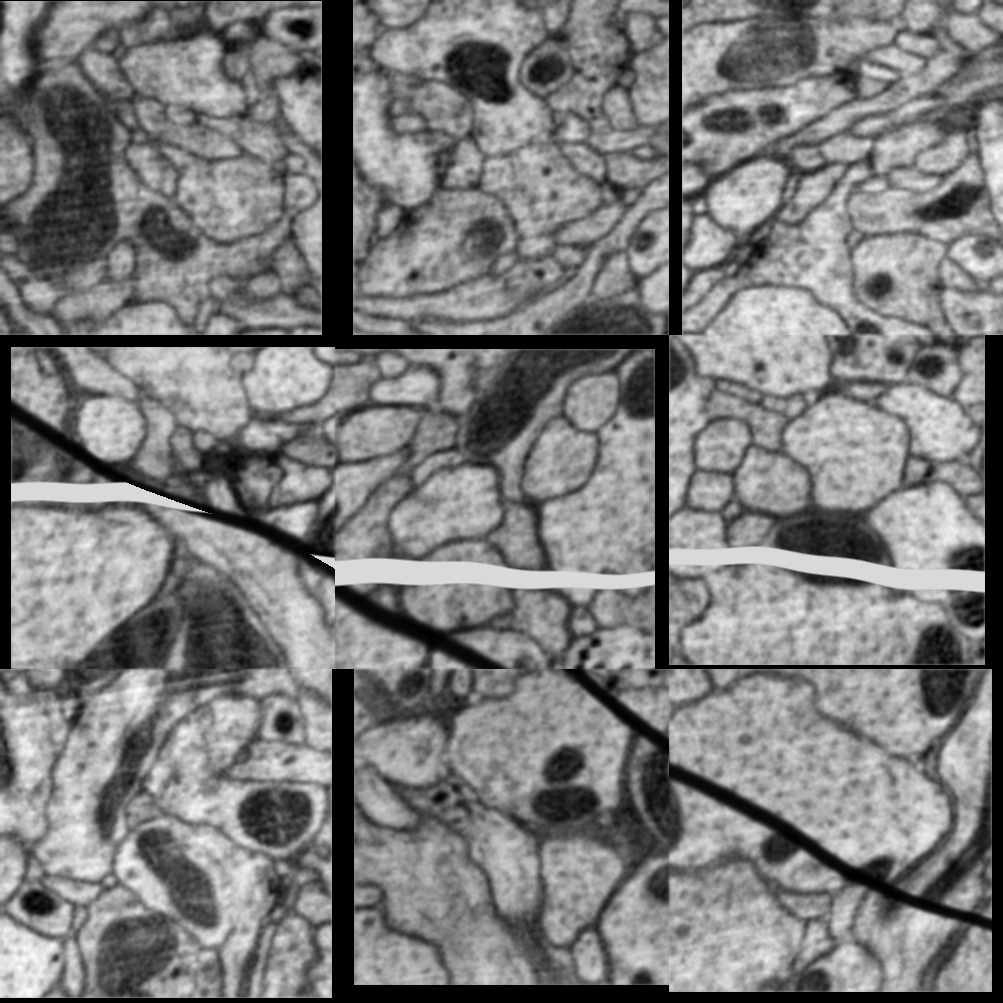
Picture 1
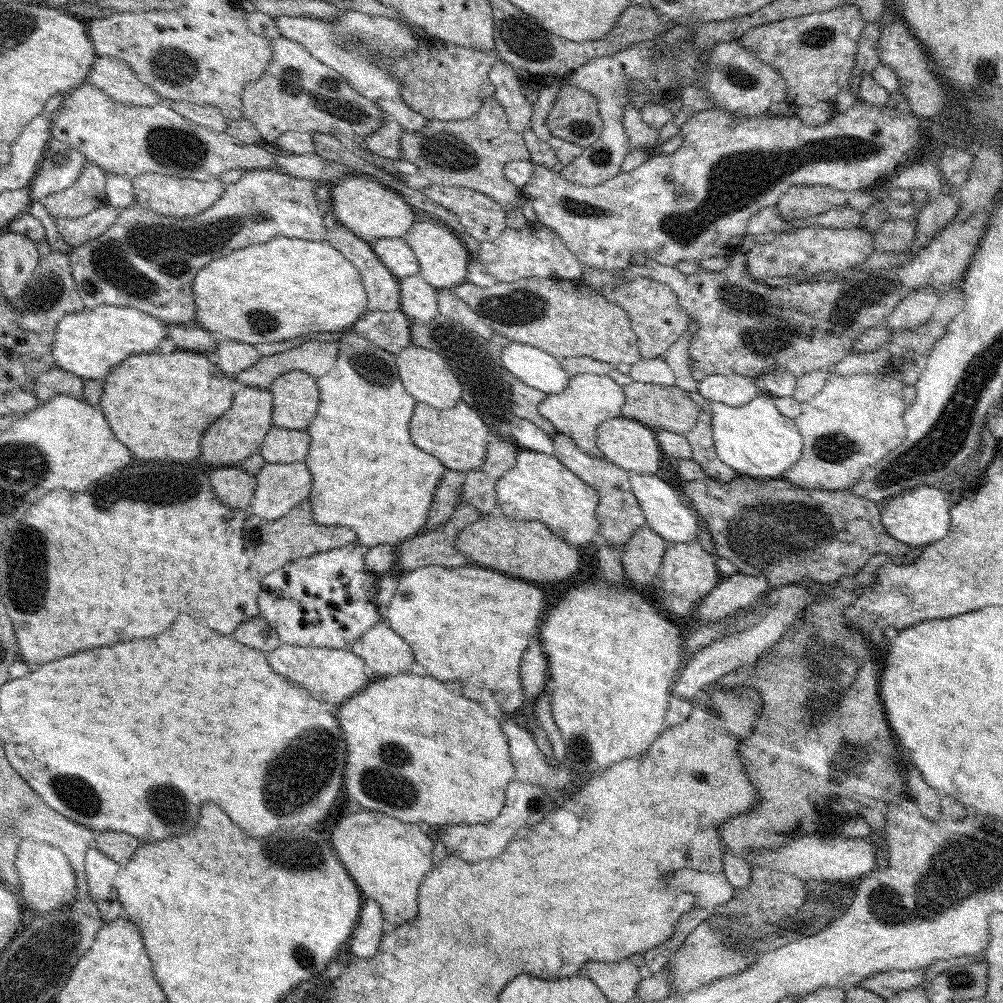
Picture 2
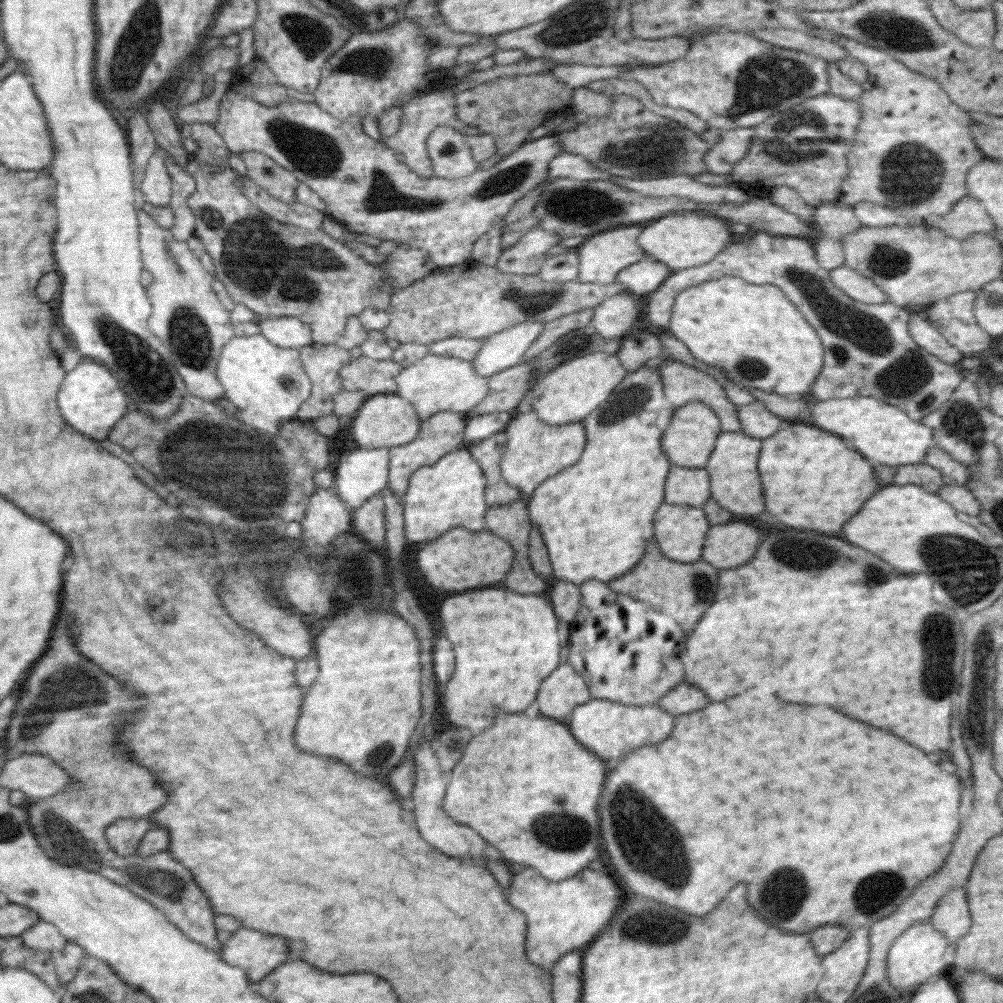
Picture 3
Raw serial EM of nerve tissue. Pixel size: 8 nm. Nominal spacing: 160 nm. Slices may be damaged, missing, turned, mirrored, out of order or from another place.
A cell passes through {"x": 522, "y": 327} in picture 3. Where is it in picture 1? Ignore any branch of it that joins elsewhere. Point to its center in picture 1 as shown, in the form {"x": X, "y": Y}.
{"x": 418, "y": 386}

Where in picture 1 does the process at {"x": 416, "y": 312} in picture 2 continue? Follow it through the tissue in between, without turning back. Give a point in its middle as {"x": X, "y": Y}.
{"x": 660, "y": 292}

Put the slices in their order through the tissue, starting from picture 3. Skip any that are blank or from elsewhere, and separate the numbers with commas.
3, 2, 1

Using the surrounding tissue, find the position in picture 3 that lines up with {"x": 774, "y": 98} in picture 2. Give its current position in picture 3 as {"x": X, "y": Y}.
{"x": 307, "y": 82}

